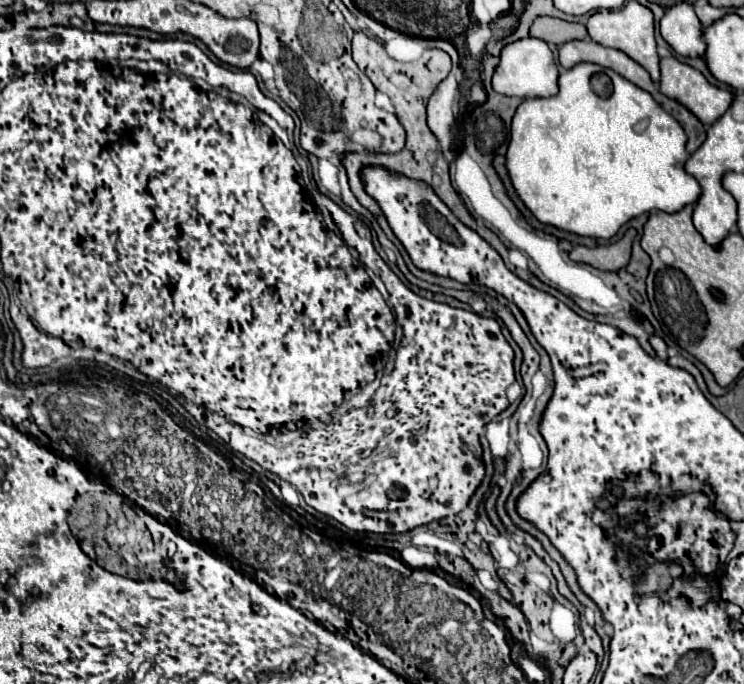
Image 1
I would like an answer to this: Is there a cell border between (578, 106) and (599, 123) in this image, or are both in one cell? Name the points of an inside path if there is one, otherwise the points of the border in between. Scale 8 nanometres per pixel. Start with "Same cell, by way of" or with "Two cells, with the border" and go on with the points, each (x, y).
Same cell, by way of (587, 118)

